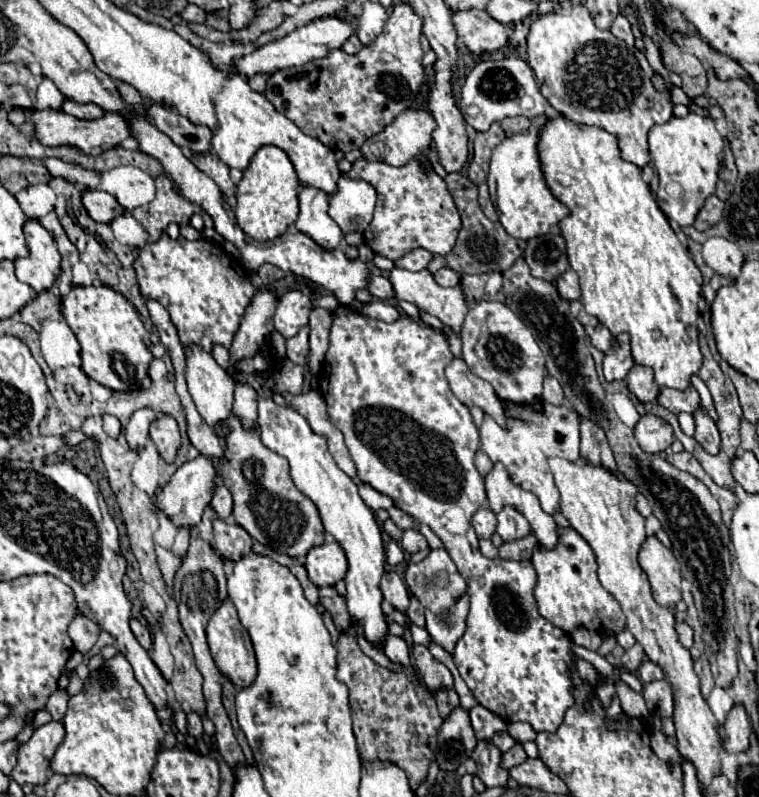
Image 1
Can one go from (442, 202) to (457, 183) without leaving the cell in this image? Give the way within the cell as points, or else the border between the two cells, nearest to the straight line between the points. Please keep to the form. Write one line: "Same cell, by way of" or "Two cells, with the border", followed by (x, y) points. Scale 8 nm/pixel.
Two cells, with the border (444, 179), (462, 220), (462, 228), (460, 229), (456, 246), (452, 249), (451, 253), (445, 255)

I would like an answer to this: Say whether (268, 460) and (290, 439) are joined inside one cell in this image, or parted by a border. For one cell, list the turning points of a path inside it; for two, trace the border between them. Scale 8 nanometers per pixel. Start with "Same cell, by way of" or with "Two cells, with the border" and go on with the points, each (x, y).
Two cells, with the border (257, 424), (259, 424), (261, 429), (262, 443), (268, 449), (288, 459), (290, 473), (296, 487), (309, 497)

